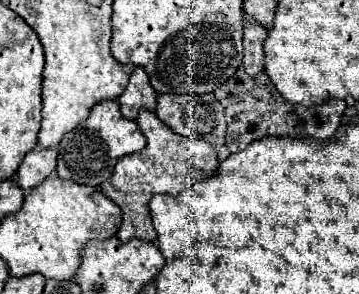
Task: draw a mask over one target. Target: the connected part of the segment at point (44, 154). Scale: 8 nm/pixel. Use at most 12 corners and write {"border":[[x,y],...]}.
{"border":[[36,149],[18,169],[24,191],[56,175],[56,151]]}

